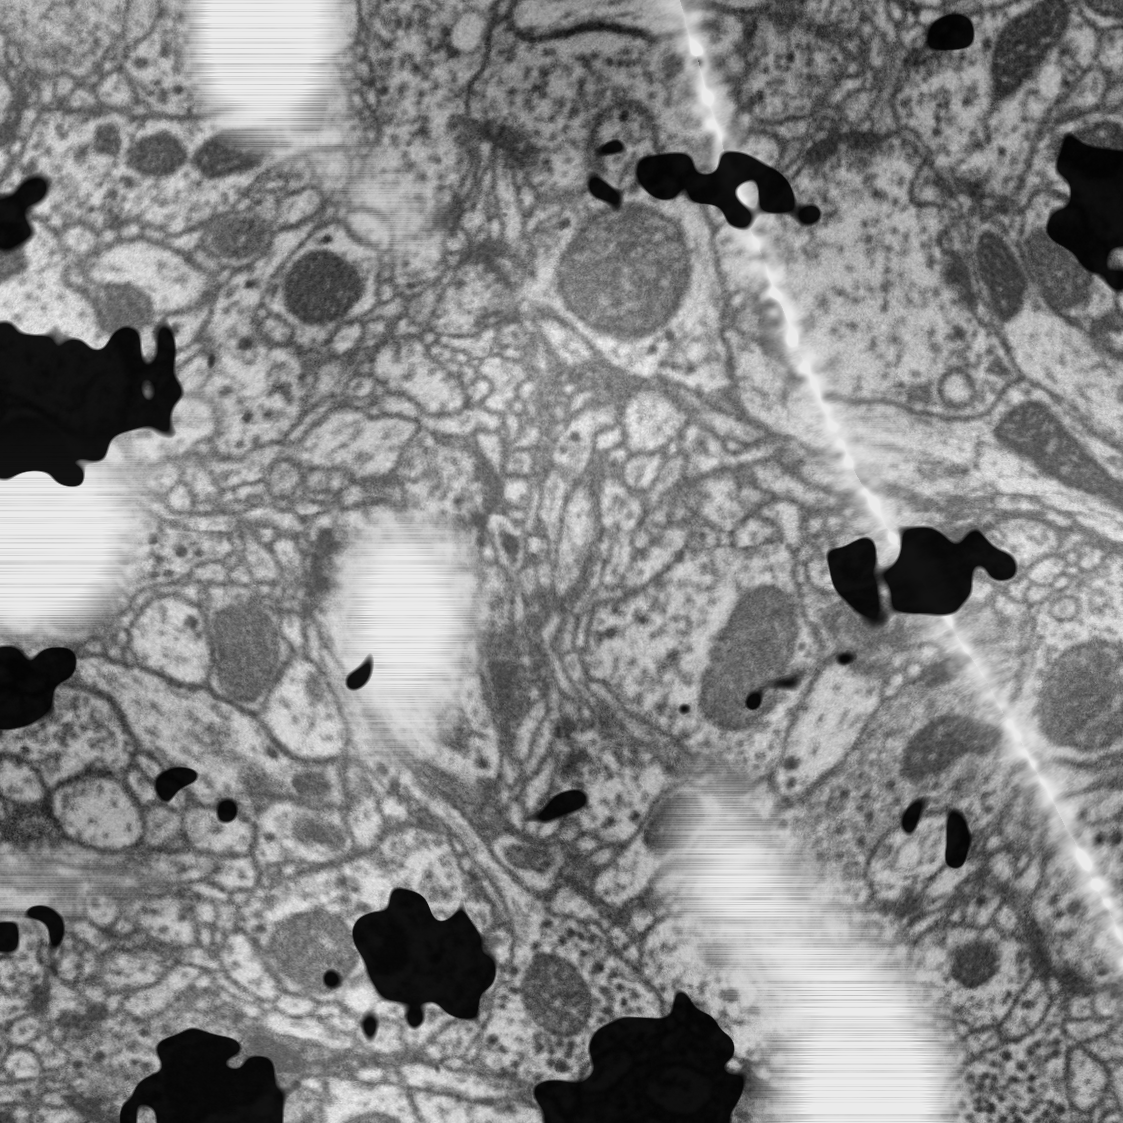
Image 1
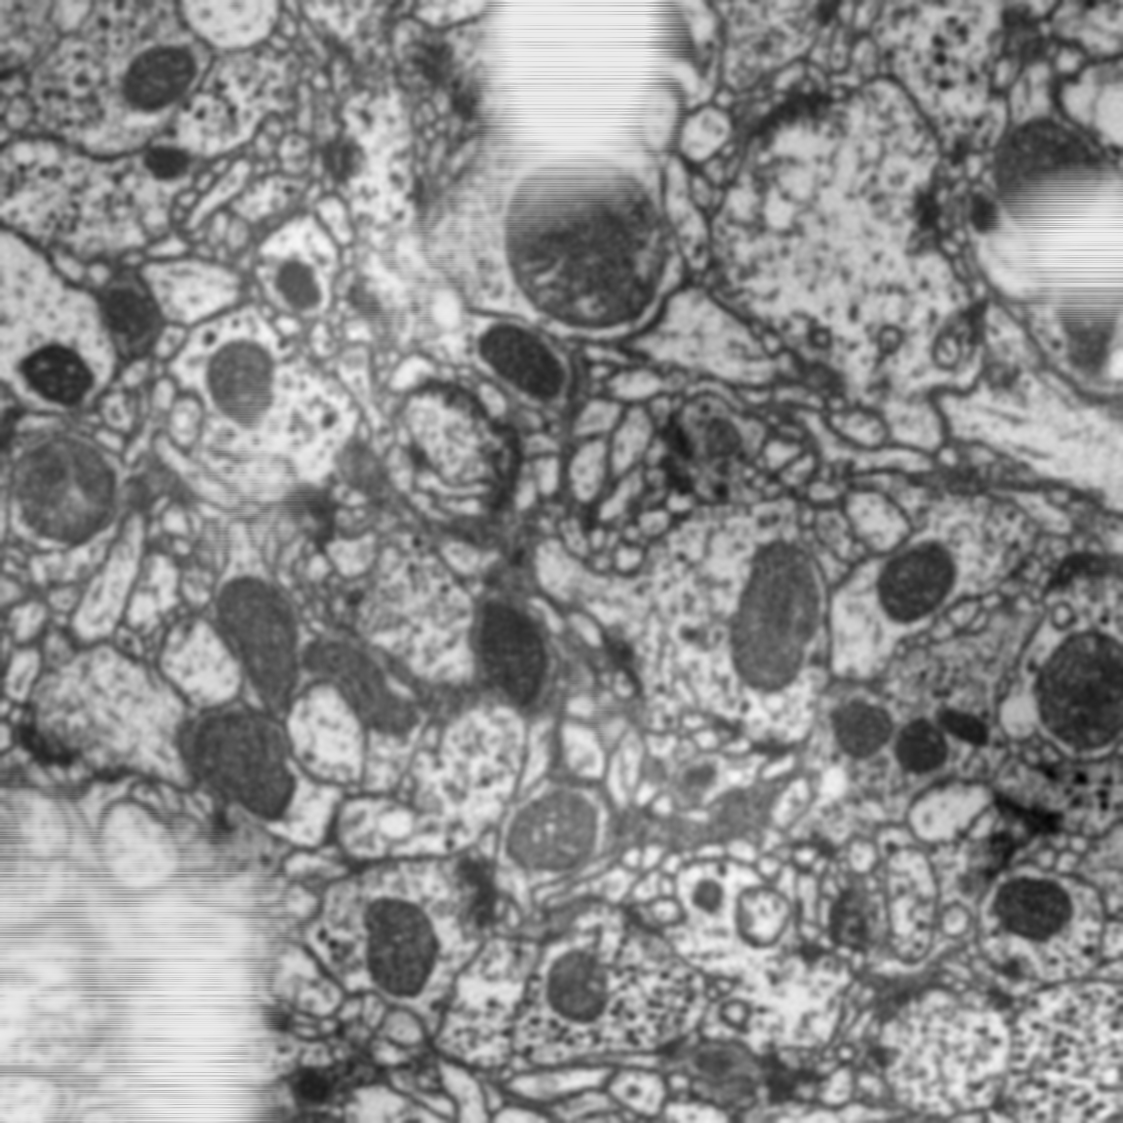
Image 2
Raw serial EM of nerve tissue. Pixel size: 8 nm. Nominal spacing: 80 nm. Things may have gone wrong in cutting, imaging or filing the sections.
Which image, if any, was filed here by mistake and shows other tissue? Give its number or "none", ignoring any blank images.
none

